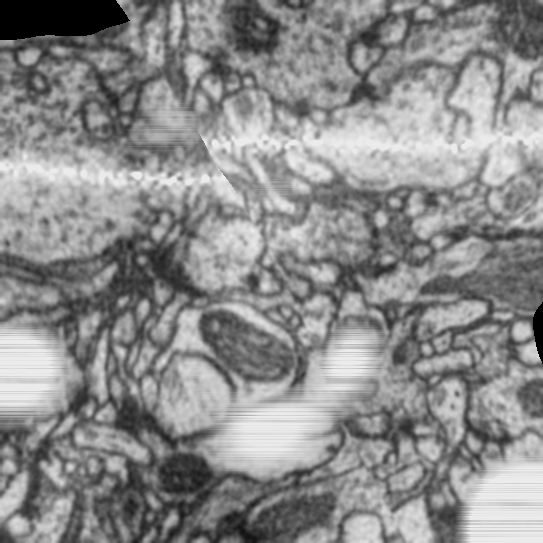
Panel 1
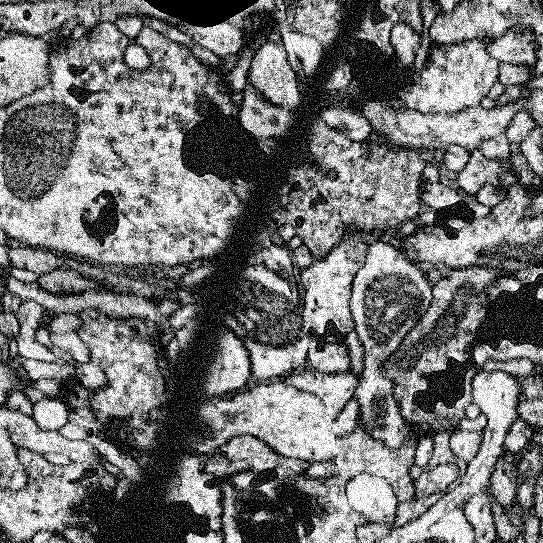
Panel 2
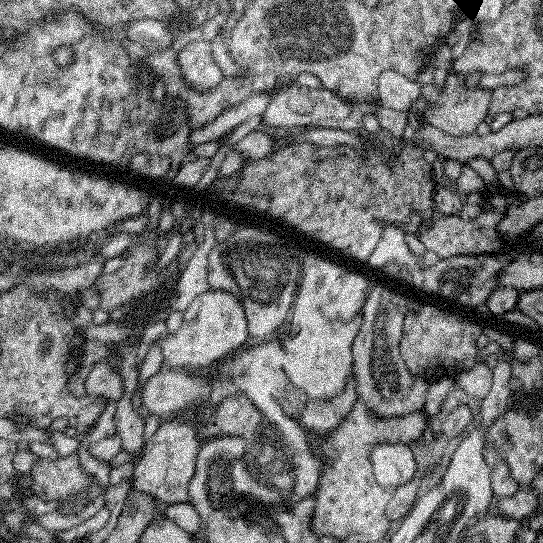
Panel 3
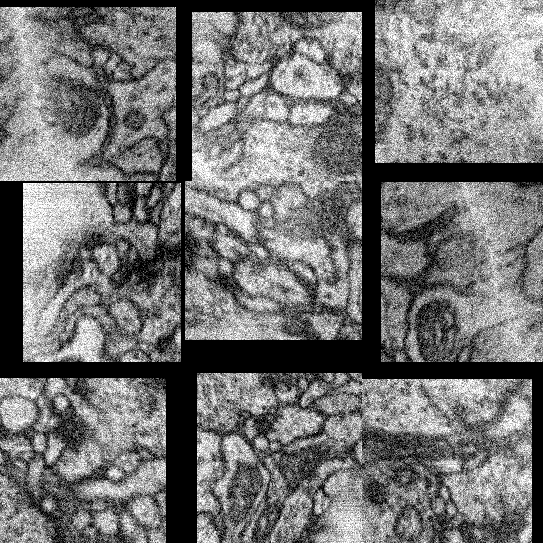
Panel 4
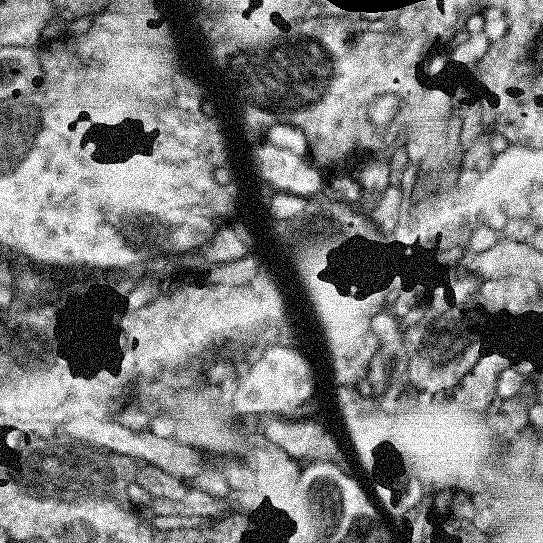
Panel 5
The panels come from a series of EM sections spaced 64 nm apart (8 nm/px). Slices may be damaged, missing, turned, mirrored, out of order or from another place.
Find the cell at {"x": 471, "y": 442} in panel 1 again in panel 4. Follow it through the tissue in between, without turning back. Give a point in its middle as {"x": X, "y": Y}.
{"x": 140, "y": 206}

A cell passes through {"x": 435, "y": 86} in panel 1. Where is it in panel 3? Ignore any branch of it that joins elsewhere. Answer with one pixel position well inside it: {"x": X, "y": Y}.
{"x": 461, "y": 105}

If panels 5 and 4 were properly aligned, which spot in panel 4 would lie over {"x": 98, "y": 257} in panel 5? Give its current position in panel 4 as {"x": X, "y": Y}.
{"x": 426, "y": 430}

